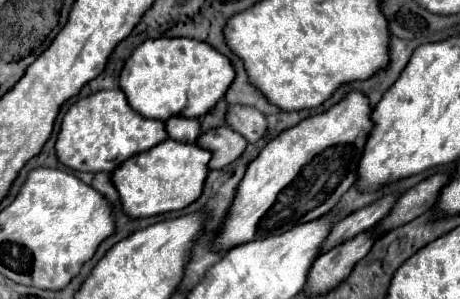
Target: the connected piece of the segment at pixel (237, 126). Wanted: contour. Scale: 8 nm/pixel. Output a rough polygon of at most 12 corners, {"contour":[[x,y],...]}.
{"contour":[[231,105],[227,125],[249,143],[267,129],[265,115],[255,107]]}

